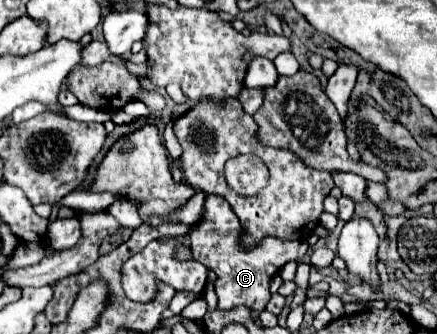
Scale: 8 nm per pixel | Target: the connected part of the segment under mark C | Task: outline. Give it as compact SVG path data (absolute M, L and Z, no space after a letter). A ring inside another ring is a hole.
M205 194L205 216L197 224L191 224L189 230L189 248L193 252L193 258L201 264L205 264L209 270L217 274L215 292L219 298L219 308L229 310L235 306L247 306L251 310L263 312L271 292L269 292L269 280L281 270L283 264L289 260L301 260L301 256L307 252L309 244L305 240L277 240L277 238L265 238L255 248L241 248L239 244L239 220L233 214L229 202L217 194Z

